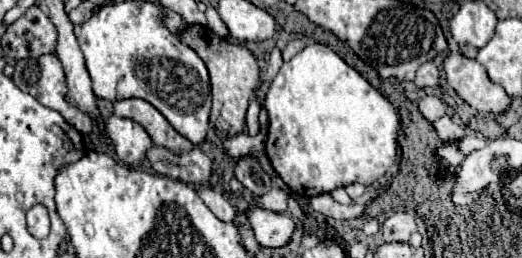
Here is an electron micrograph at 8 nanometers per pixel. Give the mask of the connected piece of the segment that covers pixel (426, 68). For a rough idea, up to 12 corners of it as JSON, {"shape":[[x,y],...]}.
{"shape":[[435,62],[421,64],[415,74],[417,88],[437,88]]}

